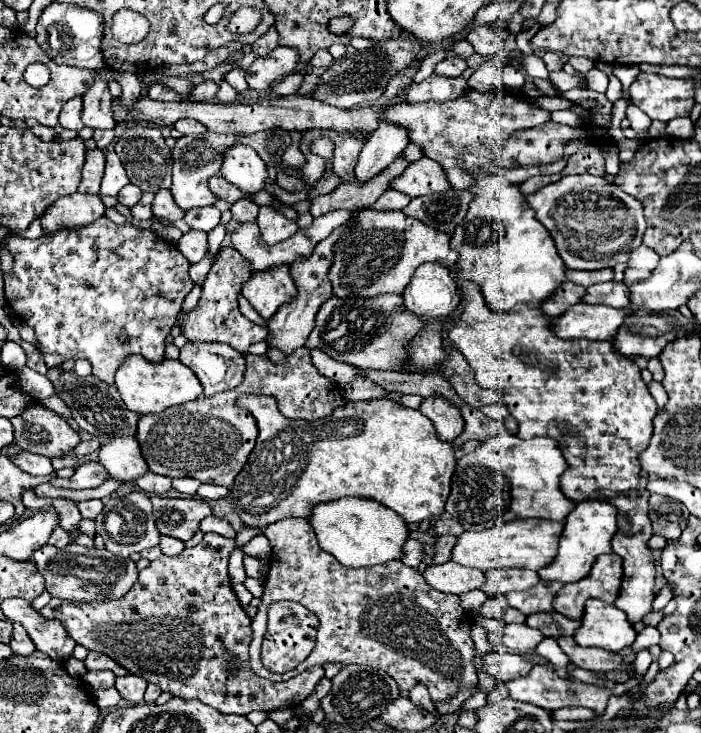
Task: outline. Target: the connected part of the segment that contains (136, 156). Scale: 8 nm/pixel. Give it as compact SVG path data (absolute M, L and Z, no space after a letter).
M128 123L118 125L114 139L114 151L122 159L122 165L128 173L130 183L138 185L146 193L156 193L158 189L170 189L172 185L172 155L170 149L164 143L160 127L148 125L148 123Z

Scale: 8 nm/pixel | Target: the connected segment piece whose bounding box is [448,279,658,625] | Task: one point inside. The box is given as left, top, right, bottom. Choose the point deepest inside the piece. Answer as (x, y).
(592, 400)

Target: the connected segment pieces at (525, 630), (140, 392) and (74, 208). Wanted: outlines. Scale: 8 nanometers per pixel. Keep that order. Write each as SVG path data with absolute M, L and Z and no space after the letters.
M506 623L500 631L488 633L490 643L504 643L510 651L516 651L516 653L536 649L536 645L542 641L542 637L544 635L538 629L532 629L526 623L522 623L522 625Z
M128 355L128 359L124 359L124 363L116 371L116 387L126 407L140 415L160 413L166 407L192 401L202 393L202 385L196 379L194 371L188 371L188 367L180 361L164 359L160 363L152 363L140 355Z
M66 195L46 209L42 217L44 233L52 233L60 227L82 227L104 215L104 203L100 195Z

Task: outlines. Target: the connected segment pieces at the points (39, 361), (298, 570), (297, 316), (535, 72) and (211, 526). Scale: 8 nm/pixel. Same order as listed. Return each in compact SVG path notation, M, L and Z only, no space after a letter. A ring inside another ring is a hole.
M18 341L22 347L24 347L24 351L26 351L26 355L28 355L28 367L34 367L34 371L38 371L38 373L46 373L46 363L44 363L44 357L42 357L42 353L34 347L34 345L30 345L30 343L26 343L26 341Z
M292 517L292 519L280 519L266 527L264 535L270 539L272 545L272 565L264 581L264 595L258 609L258 615L252 621L252 643L250 643L250 669L272 683L288 681L294 675L306 671L312 665L324 665L328 661L332 663L360 663L368 665L372 669L386 671L400 689L408 691L416 685L416 681L422 681L428 685L430 697L434 703L444 703L452 699L460 689L472 689L478 685L476 667L474 667L474 643L470 637L472 619L462 609L458 595L444 595L436 589L432 589L418 567L406 567L404 563L392 561L384 563L380 567L368 567L368 569L348 569L342 567L342 563L336 563L332 555L326 551L320 551L316 543L316 535L306 519ZM276 601L298 601L308 611L312 611L318 621L318 635L316 635L316 647L310 653L306 661L302 661L294 671L288 671L284 675L268 673L268 669L260 663L260 645L266 633L266 619L268 619L268 607Z
M352 219L346 223L346 225L340 225L338 229L334 229L326 239L322 239L316 247L314 247L314 251L312 251L312 255L308 255L308 257L298 257L292 265L290 265L290 275L292 275L292 279L294 279L294 283L296 283L296 297L290 301L290 303L284 303L278 311L276 311L276 315L268 321L268 331L270 331L270 335L268 335L268 345L270 347L278 347L280 351L284 351L286 355L290 355L294 349L298 349L298 347L302 347L302 343L306 341L306 337L310 335L310 331L312 331L312 327L314 327L314 317L316 317L316 313L318 313L318 309L320 309L320 305L326 301L326 299L330 299L332 297L332 283L330 283L330 279L328 279L328 271L330 271L330 267L332 267L332 255L334 255L334 245L348 233L348 229L352 229L354 225L352 225Z
M511 52L510 56L515 59L521 55L522 64L526 73L533 78L542 78L548 79L549 72L546 69L546 66L543 60L535 55L526 55L523 53Z
M208 515L202 523L200 523L200 529L204 533L218 533L218 535L224 535L224 537L236 537L236 531L230 527L230 523L222 517L214 517L214 515Z

